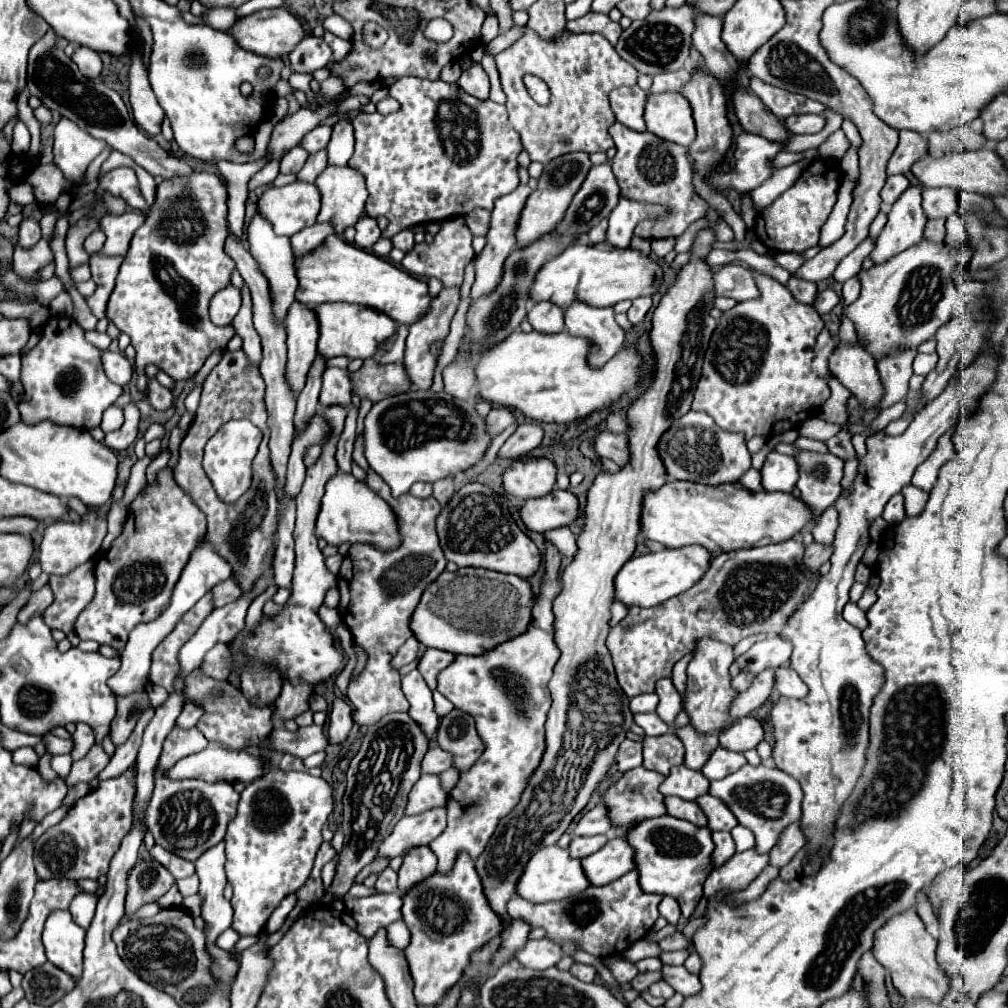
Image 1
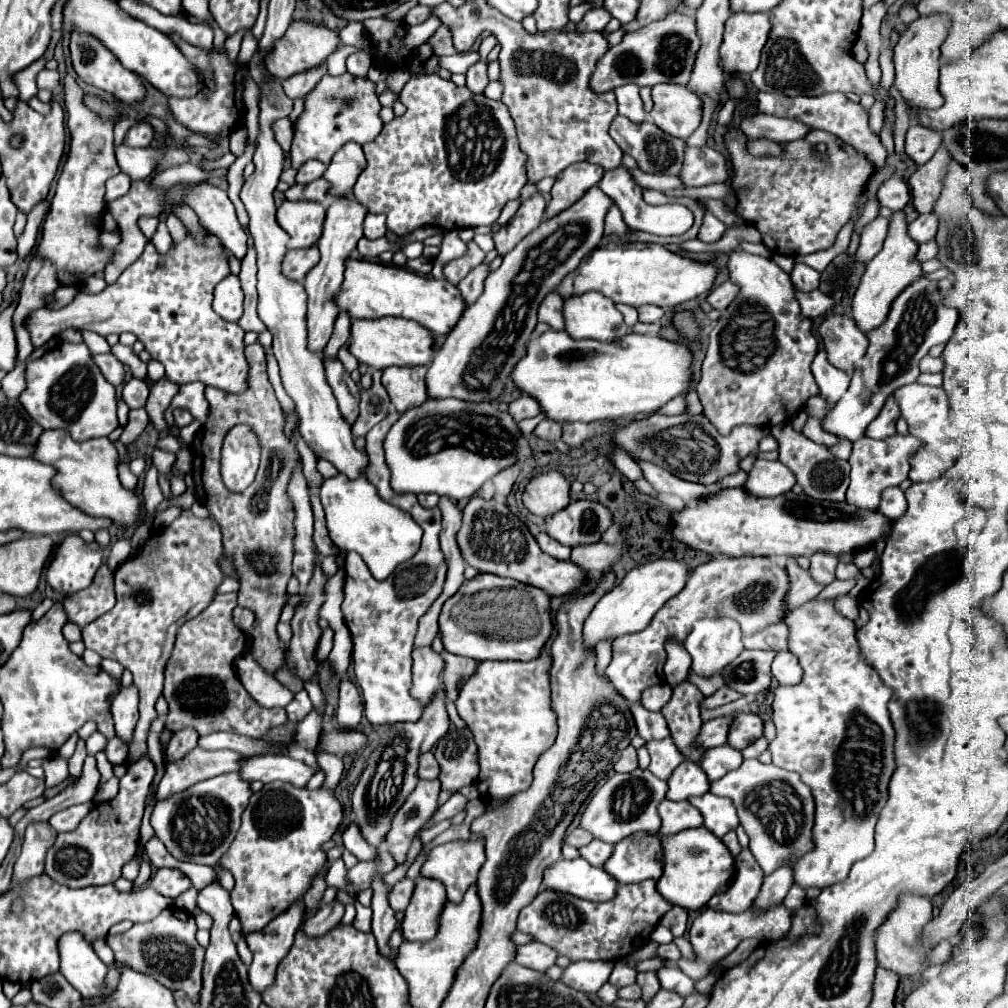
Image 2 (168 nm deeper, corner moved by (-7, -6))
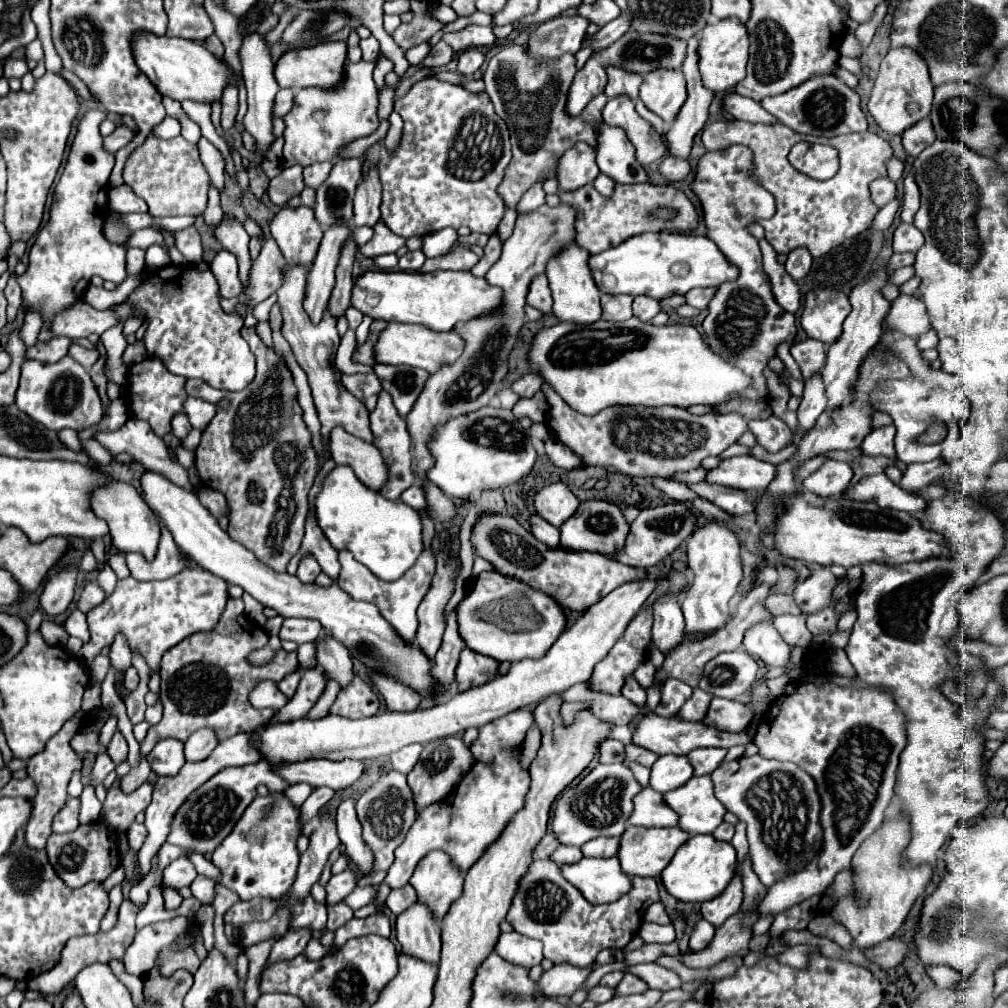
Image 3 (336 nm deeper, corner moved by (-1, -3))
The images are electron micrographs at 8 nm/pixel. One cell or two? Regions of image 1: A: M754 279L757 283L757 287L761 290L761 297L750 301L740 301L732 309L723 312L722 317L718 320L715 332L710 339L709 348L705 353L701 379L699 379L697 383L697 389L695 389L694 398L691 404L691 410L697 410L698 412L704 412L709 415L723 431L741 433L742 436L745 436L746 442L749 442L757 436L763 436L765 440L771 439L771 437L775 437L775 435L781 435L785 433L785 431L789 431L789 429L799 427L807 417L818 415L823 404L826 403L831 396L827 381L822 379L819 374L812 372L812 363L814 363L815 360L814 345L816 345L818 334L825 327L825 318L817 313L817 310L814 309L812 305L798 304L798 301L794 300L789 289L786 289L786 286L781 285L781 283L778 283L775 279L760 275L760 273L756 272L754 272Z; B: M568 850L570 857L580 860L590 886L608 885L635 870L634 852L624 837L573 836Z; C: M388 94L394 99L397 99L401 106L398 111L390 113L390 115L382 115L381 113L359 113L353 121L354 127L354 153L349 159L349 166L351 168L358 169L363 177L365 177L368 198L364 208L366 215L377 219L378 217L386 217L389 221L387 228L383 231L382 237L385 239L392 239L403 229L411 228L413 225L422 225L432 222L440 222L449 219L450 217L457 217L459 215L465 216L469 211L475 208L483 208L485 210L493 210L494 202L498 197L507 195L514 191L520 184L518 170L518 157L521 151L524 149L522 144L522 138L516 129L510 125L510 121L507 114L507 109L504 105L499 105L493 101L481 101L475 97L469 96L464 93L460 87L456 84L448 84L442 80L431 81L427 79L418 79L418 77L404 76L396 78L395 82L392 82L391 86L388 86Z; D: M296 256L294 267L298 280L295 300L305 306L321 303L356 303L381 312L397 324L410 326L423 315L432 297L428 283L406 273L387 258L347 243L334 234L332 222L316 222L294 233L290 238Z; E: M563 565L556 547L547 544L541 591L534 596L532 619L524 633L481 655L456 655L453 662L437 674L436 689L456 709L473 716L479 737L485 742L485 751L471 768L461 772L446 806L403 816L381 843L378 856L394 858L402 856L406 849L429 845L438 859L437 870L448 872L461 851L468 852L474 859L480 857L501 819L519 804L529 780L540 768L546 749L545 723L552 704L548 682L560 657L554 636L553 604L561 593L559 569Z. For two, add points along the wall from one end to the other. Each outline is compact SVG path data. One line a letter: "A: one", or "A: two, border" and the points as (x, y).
A: one
B: two, border (609, 837), (596, 851), (580, 860)
C: one
D: two, border (333, 234), (329, 234), (306, 254), (296, 256)
E: two, border (446, 806), (446, 826), (428, 844)

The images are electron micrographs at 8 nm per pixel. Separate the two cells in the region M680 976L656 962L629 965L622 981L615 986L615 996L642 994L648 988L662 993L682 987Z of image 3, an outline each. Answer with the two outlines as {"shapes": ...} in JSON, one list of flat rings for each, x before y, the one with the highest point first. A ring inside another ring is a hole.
{"shapes":[[[656,962,629,965,627,972,639,976,650,989,661,990,662,993,680,988,683,984,674,970,660,966]],[[626,971,622,977,622,981,620,981,618,986,615,986,615,996,642,994,648,988,646,982,641,980,639,976]]]}

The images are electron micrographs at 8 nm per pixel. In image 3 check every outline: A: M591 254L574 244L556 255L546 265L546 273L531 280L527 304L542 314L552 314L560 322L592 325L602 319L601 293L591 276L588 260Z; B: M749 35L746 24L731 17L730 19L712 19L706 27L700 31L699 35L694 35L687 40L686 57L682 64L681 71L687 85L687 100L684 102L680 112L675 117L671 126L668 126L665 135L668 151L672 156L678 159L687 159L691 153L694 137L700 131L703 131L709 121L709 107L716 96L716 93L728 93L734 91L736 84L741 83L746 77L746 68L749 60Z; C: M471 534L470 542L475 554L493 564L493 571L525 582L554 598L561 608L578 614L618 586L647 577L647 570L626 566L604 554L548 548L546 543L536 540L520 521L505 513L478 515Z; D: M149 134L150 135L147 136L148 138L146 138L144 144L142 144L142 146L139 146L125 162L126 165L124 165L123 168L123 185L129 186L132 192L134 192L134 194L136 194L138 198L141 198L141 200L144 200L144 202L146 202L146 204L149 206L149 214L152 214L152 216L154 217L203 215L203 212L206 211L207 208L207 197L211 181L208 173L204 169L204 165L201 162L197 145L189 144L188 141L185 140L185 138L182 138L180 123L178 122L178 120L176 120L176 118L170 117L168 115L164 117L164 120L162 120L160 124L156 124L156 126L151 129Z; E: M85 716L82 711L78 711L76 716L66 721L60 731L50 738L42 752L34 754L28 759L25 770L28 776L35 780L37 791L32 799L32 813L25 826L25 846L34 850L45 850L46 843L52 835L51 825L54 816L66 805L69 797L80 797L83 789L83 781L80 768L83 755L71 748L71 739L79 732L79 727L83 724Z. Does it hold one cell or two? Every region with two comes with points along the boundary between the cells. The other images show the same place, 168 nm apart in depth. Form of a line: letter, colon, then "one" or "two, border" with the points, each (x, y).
A: two, border (545, 274), (552, 298), (551, 309), (553, 311)
B: two, border (699, 35), (697, 47), (698, 70), (702, 82), (715, 93)
C: one
D: two, border (150, 135), (162, 140), (180, 135)
E: two, border (78, 770), (72, 773), (67, 783), (66, 792), (69, 796)

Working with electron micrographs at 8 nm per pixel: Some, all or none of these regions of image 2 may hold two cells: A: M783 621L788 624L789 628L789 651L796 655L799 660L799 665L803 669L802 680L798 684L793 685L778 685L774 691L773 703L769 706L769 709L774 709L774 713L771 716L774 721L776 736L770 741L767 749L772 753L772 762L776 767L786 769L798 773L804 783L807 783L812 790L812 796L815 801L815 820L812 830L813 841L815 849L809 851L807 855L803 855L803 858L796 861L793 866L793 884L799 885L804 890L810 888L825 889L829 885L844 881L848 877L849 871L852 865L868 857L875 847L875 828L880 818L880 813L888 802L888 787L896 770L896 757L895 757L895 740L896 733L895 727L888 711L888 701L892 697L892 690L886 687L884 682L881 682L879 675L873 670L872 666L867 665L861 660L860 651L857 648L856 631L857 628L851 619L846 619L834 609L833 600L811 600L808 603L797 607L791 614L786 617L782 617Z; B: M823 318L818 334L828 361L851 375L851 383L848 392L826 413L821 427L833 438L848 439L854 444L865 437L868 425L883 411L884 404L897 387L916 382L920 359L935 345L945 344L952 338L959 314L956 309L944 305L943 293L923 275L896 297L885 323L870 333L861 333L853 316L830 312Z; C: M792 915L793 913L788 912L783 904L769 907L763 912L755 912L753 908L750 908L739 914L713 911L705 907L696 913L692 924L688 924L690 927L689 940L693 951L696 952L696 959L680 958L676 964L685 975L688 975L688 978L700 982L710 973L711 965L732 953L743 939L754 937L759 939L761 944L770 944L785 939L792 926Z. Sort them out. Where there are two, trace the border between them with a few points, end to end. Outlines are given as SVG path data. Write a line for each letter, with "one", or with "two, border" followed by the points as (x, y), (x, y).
A: one
B: two, border (867, 334), (868, 343), (866, 350), (863, 357), (852, 369), (851, 374)
C: one

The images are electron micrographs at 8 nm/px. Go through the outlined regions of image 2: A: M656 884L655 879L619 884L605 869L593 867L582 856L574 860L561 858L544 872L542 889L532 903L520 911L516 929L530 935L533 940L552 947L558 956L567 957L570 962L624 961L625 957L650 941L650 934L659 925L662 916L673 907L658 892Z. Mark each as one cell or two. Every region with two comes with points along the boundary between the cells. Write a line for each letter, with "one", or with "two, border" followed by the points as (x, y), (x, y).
A: two, border (619, 884), (615, 896), (604, 902), (585, 900), (568, 892), (542, 889)

